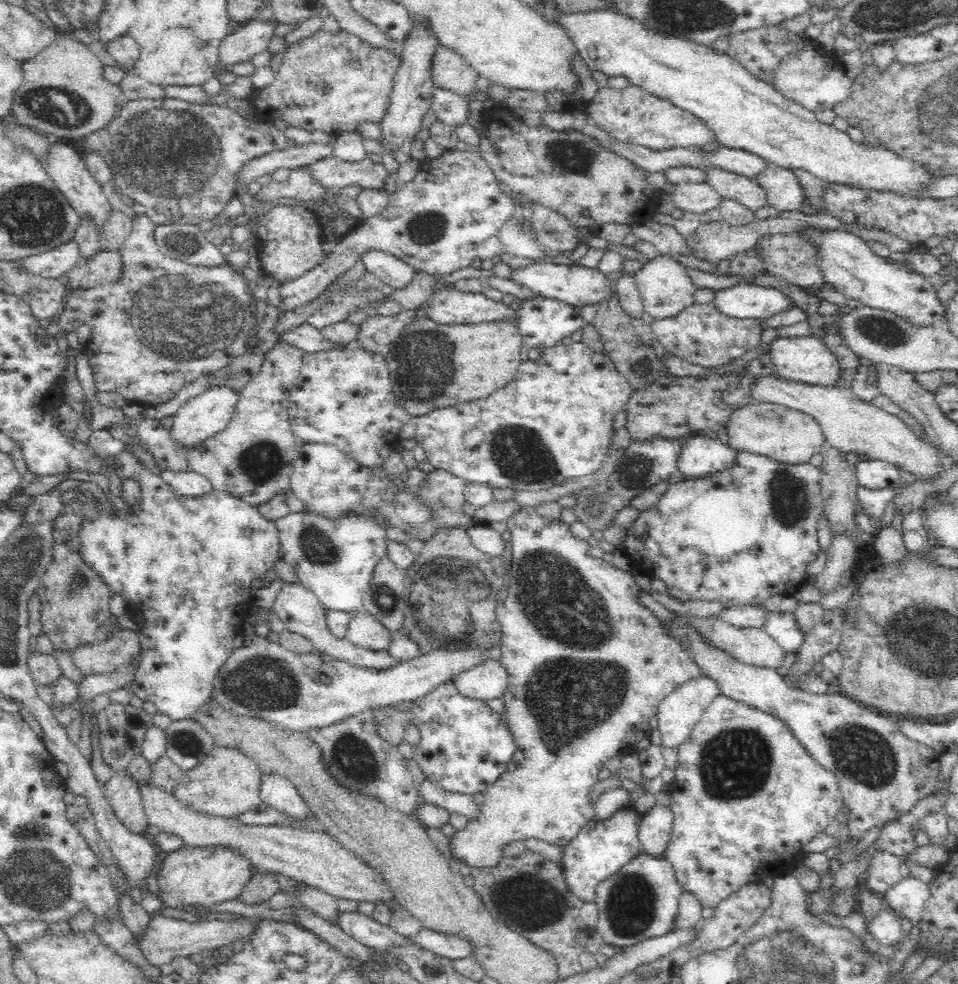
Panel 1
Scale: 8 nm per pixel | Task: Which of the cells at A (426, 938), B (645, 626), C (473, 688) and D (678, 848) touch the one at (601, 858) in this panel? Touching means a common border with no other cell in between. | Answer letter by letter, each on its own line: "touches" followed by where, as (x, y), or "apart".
A: apart
B: touches (577, 834)
C: apart
D: apart

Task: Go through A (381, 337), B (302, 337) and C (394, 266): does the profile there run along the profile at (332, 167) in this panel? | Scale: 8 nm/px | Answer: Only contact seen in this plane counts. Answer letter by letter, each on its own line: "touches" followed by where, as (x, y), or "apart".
A: apart
B: apart
C: apart

